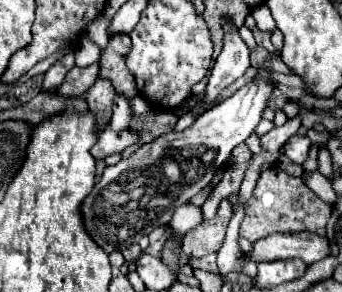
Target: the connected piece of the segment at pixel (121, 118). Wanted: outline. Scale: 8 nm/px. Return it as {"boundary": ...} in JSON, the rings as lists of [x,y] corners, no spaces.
{"boundary":[[[115,94],[113,98],[113,116],[111,116],[111,122],[109,126],[113,130],[125,130],[131,122],[131,110],[129,110],[129,104],[127,104],[127,98],[123,98],[121,94]]]}

